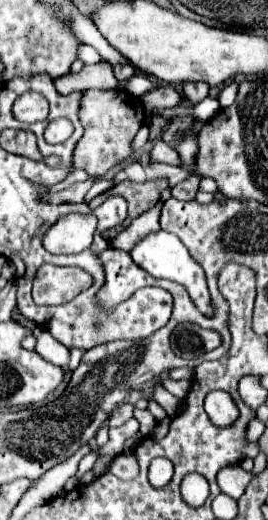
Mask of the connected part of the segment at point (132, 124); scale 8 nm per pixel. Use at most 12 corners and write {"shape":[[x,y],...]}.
{"shape":[[121,89],[83,93],[75,169],[131,157],[145,111]]}

